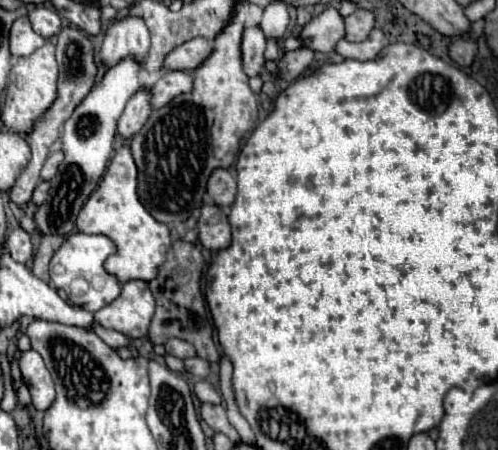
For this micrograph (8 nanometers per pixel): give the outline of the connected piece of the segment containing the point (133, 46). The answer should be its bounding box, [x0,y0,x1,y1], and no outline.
[101,17,149,67]

